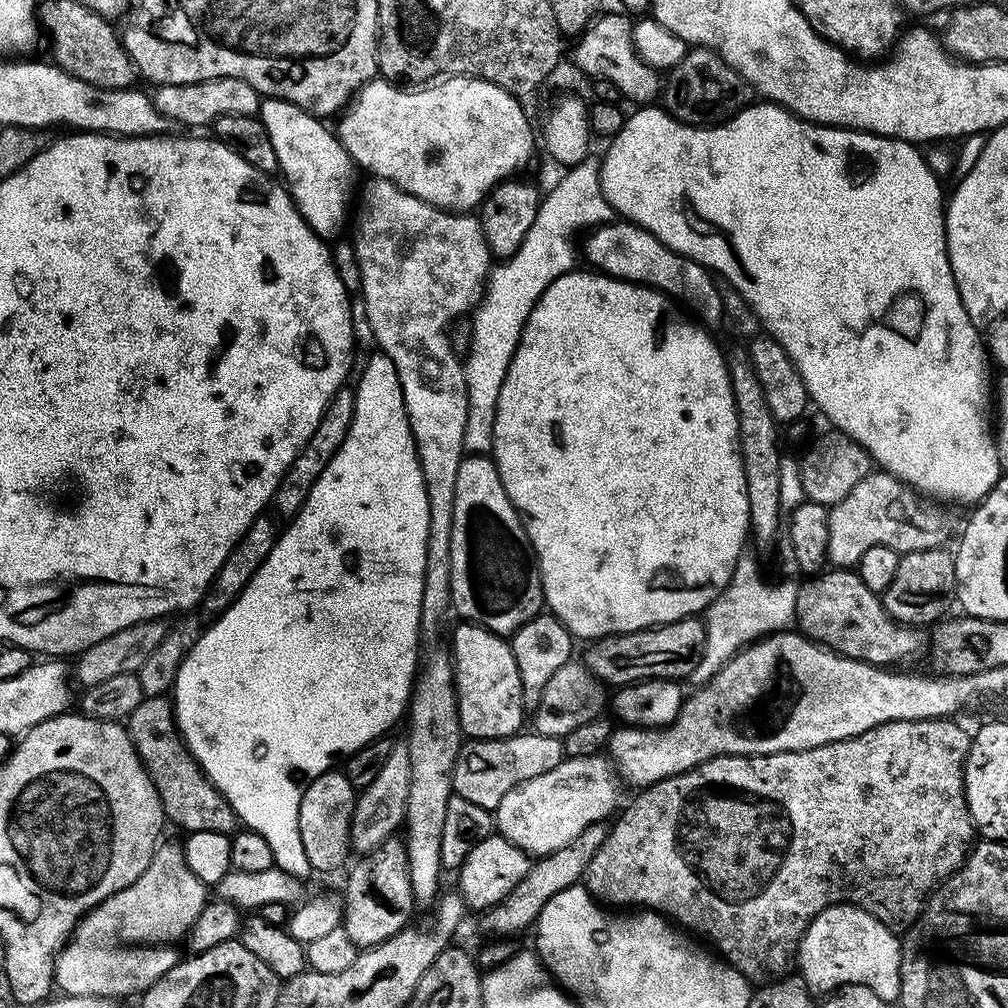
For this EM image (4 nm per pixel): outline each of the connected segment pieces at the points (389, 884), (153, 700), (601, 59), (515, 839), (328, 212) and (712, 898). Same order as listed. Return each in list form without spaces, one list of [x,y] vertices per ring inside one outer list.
[[[403,839],[382,842],[382,846],[363,853],[357,860],[360,861],[349,870],[342,891],[342,927],[346,934],[350,934],[350,942],[363,950],[375,948],[377,944],[386,942],[386,938],[409,927],[414,903]]]
[[[167,695],[145,696],[144,701],[126,718],[128,737],[134,742],[134,750],[148,772],[148,777],[158,790],[158,798],[164,807],[164,815],[185,833],[198,830],[235,833],[238,828],[236,812],[226,798],[204,776],[196,760],[180,738]]]
[[[619,11],[601,14],[580,33],[575,41],[576,49],[570,54],[574,63],[583,70],[589,78],[597,80],[609,80],[618,86],[621,97],[625,101],[637,100],[635,103],[640,106],[648,106],[652,100],[661,95],[662,76],[655,68],[642,59],[636,52],[632,41],[633,21],[627,15]]]
[[[603,755],[566,758],[558,766],[554,766],[554,770],[546,770],[546,774],[538,774],[538,778],[530,778],[514,786],[514,790],[510,790],[510,794],[506,794],[502,802],[498,802],[494,810],[495,831],[533,857],[550,854],[566,846],[566,842],[571,842],[577,834],[582,834],[586,826],[607,821],[607,816],[612,811],[617,811],[616,799],[619,798],[620,792],[616,789],[616,780],[618,784],[618,776],[613,765]]]
[[[300,118],[304,120],[280,120],[277,124],[274,122],[268,124],[268,133],[270,138],[274,142],[274,154],[278,154],[278,162],[280,163],[280,172],[282,173],[283,179],[286,181],[288,193],[292,196],[292,201],[296,203],[296,209],[302,214],[302,218],[308,223],[314,230],[314,234],[318,234],[321,240],[325,242],[332,242],[341,235],[340,232],[344,228],[344,219],[349,219],[350,209],[354,204],[354,197],[358,192],[358,183],[356,184],[356,175],[358,175],[358,169],[353,164],[350,154],[344,151],[344,148],[340,144],[340,138],[336,135],[335,131],[331,127],[327,128],[325,121],[320,118]]]
[[[952,718],[895,720],[874,726],[854,738],[830,742],[826,746],[801,752],[779,752],[765,756],[716,756],[688,772],[660,780],[649,788],[637,791],[628,809],[619,813],[620,821],[609,827],[606,842],[598,846],[598,854],[594,854],[594,858],[590,858],[590,866],[586,866],[583,887],[597,901],[632,904],[628,906],[659,912],[681,929],[689,933],[697,932],[692,933],[697,937],[705,936],[727,963],[756,986],[783,980],[793,971],[804,931],[813,918],[828,907],[837,904],[856,905],[871,912],[874,918],[880,919],[893,932],[907,933],[909,927],[920,919],[920,913],[932,893],[963,866],[974,840],[974,825],[964,797],[964,763],[972,745],[972,736],[956,722]]]

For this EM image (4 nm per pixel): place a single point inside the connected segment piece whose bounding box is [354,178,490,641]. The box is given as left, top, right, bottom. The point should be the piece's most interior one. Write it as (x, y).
(423, 267)

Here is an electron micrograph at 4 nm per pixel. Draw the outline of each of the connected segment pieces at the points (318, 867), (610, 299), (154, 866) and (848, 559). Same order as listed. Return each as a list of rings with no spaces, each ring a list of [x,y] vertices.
[[[329,770],[322,773],[314,782],[308,784],[303,792],[302,803],[299,806],[299,834],[313,871],[317,873],[330,872],[340,867],[346,856],[349,856],[349,823],[352,821],[355,797],[356,789],[350,786],[349,780],[345,778],[343,771],[340,770]]]
[[[573,270],[559,276],[532,307],[524,323],[520,345],[508,364],[502,390],[498,394],[490,455],[496,462],[510,502],[524,521],[524,529],[540,568],[545,605],[551,615],[566,625],[573,637],[585,636],[585,641],[591,642],[597,636],[652,628],[656,624],[669,624],[703,613],[730,582],[735,564],[745,551],[744,540],[746,544],[750,536],[750,502],[746,502],[746,474],[740,457],[738,414],[728,377],[728,362],[722,348],[720,352],[719,346],[703,332],[705,329],[699,323],[696,325],[684,320],[685,313],[679,307],[671,308],[665,293],[630,280],[616,280],[596,270],[580,271]]]
[[[167,842],[161,843],[159,847],[157,847],[154,855],[152,855],[150,866],[146,866],[146,870],[142,870],[138,882],[126,886],[126,890],[118,890],[114,895],[107,896],[98,907],[87,912],[87,914],[80,919],[75,932],[72,933],[68,943],[60,949],[54,961],[55,987],[65,996],[99,996],[101,998],[109,998],[108,996],[128,996],[131,992],[143,994],[155,980],[162,978],[162,974],[166,974],[166,970],[170,970],[176,964],[178,953],[176,953],[176,948],[172,944],[178,943],[179,940],[181,943],[181,941],[187,937],[188,931],[191,930],[192,923],[200,917],[206,903],[206,895],[204,896],[204,892],[206,892],[204,883],[198,878],[194,878],[194,874],[190,874],[190,866],[186,866],[183,847],[176,846],[176,848],[171,848]]]
[[[883,470],[869,472],[842,502],[828,508],[827,563],[848,570],[859,565],[862,554],[874,546],[890,546],[890,550],[903,554],[947,545],[952,532],[947,514],[935,508],[940,507],[935,503],[923,502],[916,489],[903,484],[897,476]]]

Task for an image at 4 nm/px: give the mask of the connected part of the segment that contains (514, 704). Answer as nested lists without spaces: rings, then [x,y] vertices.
[[[460,622],[457,625],[452,632],[450,655],[452,673],[456,679],[456,705],[458,706],[461,733],[473,740],[497,740],[503,736],[517,735],[525,727],[526,709],[522,678],[518,674],[518,662],[514,662],[511,643],[497,632],[483,628],[481,624]]]

